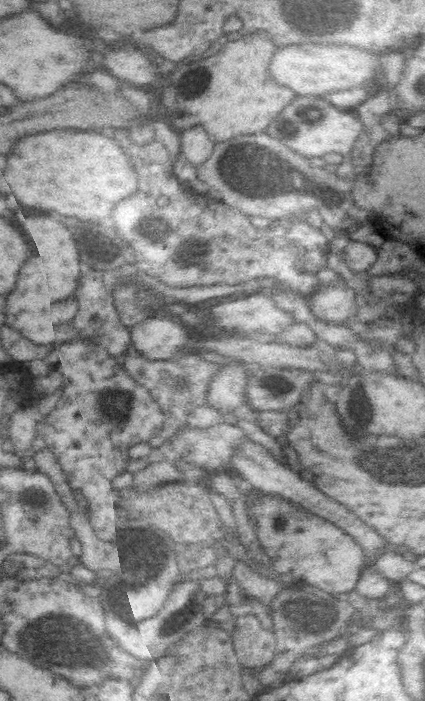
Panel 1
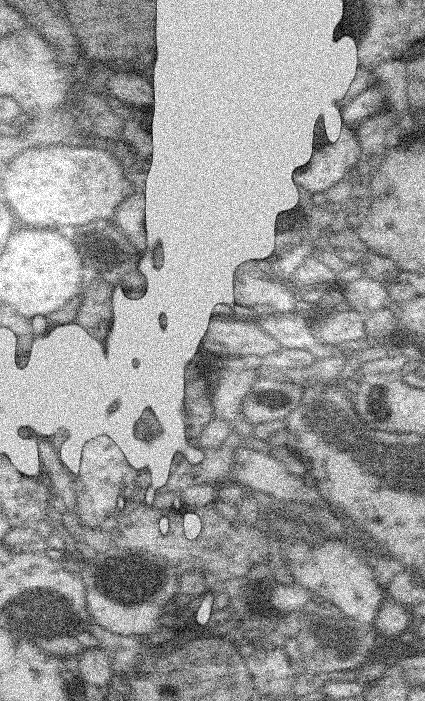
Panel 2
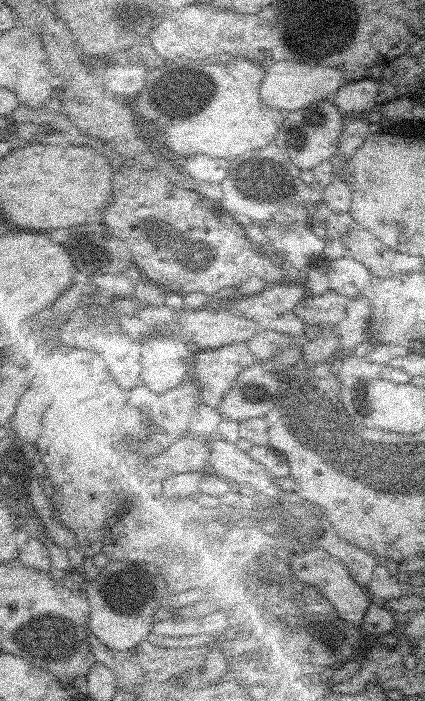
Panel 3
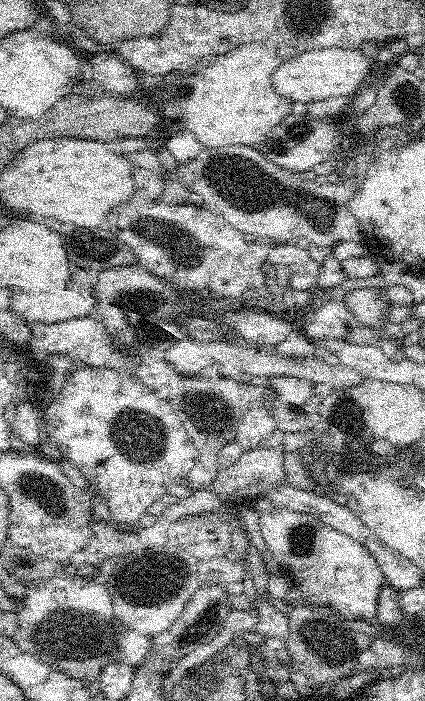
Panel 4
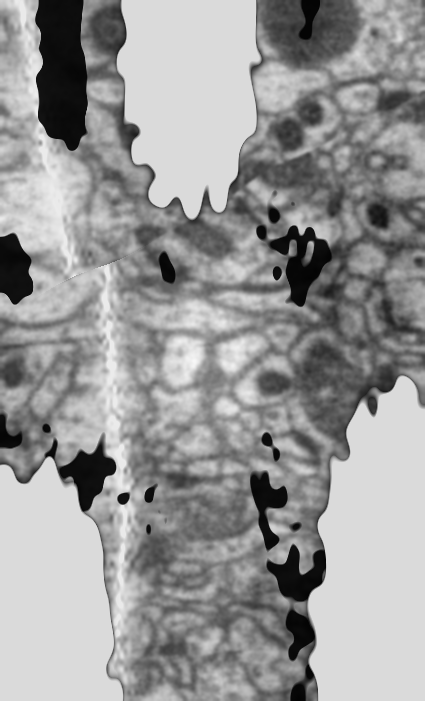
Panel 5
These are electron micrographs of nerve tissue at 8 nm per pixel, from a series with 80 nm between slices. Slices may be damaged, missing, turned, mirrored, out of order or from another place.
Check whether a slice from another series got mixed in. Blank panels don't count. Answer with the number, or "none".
none

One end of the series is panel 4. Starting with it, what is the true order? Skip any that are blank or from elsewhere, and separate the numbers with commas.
4, 1, 2, 3, 5

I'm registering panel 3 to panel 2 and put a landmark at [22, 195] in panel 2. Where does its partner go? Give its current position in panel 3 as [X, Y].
[16, 195]

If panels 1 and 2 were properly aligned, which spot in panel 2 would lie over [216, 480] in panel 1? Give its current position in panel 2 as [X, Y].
[227, 498]

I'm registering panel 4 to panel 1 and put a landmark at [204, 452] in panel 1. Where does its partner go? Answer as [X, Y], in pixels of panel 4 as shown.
[230, 480]

